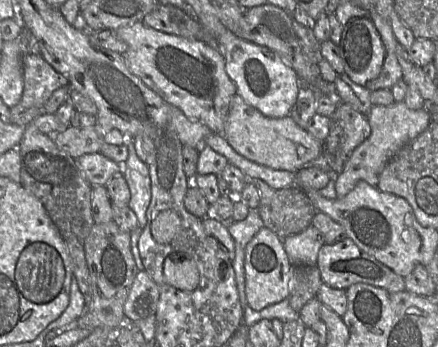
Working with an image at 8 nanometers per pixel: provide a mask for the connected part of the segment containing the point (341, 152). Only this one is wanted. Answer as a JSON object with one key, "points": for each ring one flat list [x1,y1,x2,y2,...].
{"points":[[339,102,329,118,329,134,322,144,322,155,335,173,342,173,355,149,371,135,368,116]]}

